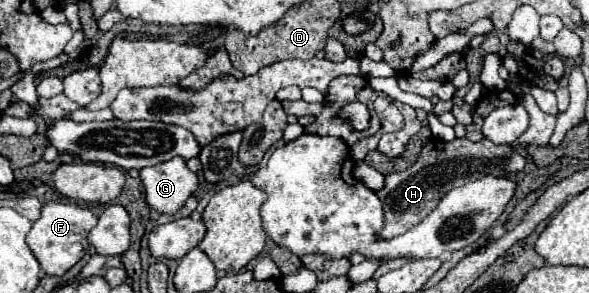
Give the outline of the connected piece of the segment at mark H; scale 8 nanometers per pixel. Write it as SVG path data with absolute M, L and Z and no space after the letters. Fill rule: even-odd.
M466 137L454 139L452 143L430 139L412 167L400 173L386 175L386 185L382 191L378 191L378 197L382 199L384 213L386 213L386 225L380 235L396 237L408 231L410 227L418 225L428 213L432 213L432 209L436 209L440 199L458 185L464 185L472 179L480 179L486 175L494 175L494 177L514 175L522 171L524 165L526 165L526 157L516 153L512 145L494 145L488 139L472 143Z

